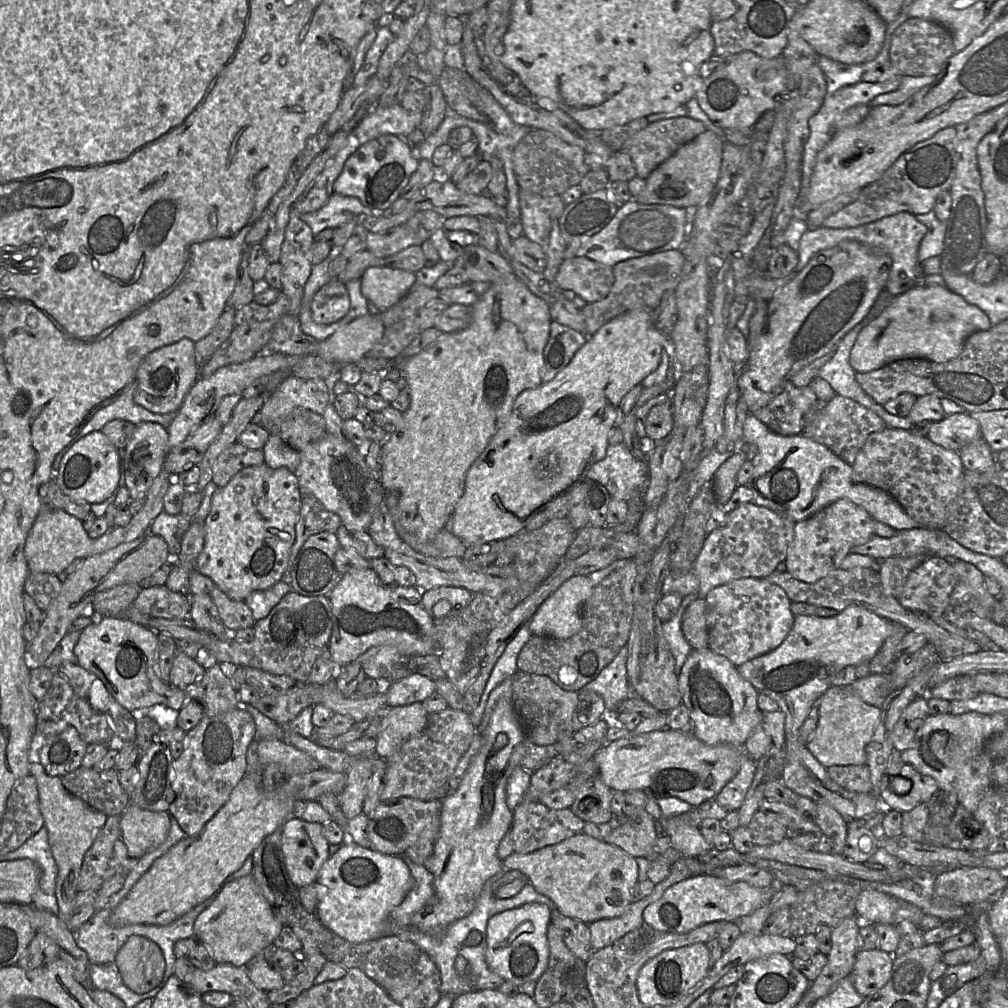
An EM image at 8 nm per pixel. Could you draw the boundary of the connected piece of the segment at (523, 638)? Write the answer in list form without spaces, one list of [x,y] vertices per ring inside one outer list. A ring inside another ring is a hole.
[[[528,623],[524,624],[515,634],[513,639],[505,647],[503,653],[495,663],[491,674],[487,680],[480,701],[474,709],[472,722],[477,728],[480,726],[482,715],[487,703],[489,694],[503,680],[512,677],[517,672],[517,658],[522,648],[533,637],[529,630]]]

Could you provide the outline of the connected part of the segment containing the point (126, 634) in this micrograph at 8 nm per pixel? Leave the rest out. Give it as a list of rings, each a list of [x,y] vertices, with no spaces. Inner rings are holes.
[[[97,618],[81,631],[74,654],[77,664],[98,677],[115,700],[132,713],[136,721],[140,717],[146,717],[146,708],[154,705],[179,711],[193,700],[187,698],[182,689],[166,684],[158,677],[157,632],[127,618]]]

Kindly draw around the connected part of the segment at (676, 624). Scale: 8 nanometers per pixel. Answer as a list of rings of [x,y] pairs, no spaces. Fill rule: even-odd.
[[[680,604],[677,613],[671,619],[662,624],[663,636],[675,659],[675,673],[678,676],[693,650],[682,631],[682,618],[685,613],[685,609],[681,609],[682,605],[683,604]]]

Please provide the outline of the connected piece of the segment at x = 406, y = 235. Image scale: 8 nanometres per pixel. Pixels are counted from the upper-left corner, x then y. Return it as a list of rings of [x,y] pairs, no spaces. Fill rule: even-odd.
[[[405,223],[385,232],[365,234],[366,249],[377,257],[385,258],[411,245],[421,245],[429,234],[421,225],[409,228]]]

